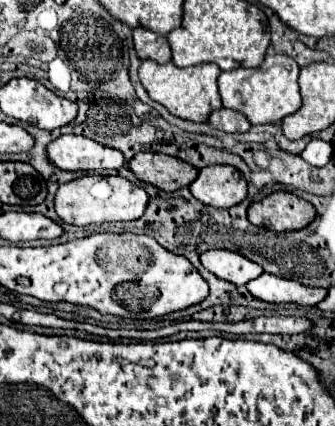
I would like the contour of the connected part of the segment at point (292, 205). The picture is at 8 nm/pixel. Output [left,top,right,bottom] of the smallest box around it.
[247,191,315,231]

